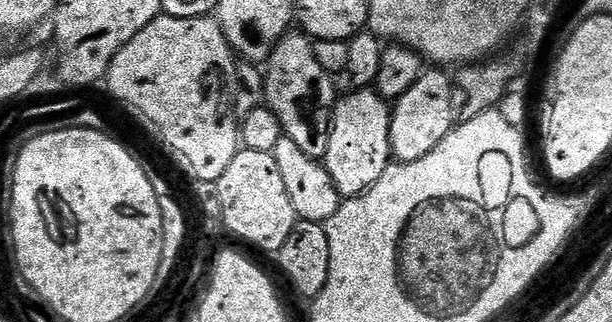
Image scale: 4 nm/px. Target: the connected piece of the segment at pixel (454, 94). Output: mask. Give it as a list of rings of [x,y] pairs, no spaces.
[[[440,66],[422,71],[414,84],[391,105],[390,146],[393,157],[401,164],[426,158],[458,123],[458,84],[444,72],[447,71]]]

